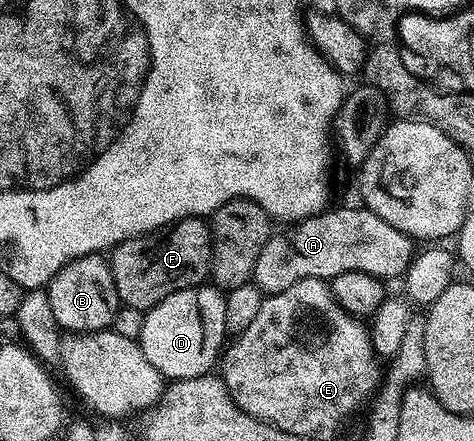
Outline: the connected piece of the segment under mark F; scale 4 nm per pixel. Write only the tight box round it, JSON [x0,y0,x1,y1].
[108,217,211,313]

